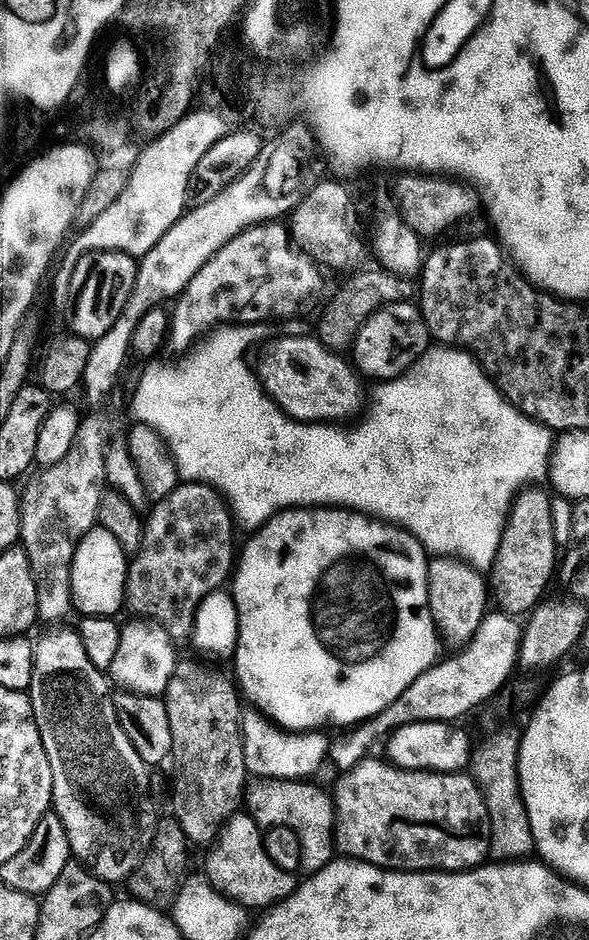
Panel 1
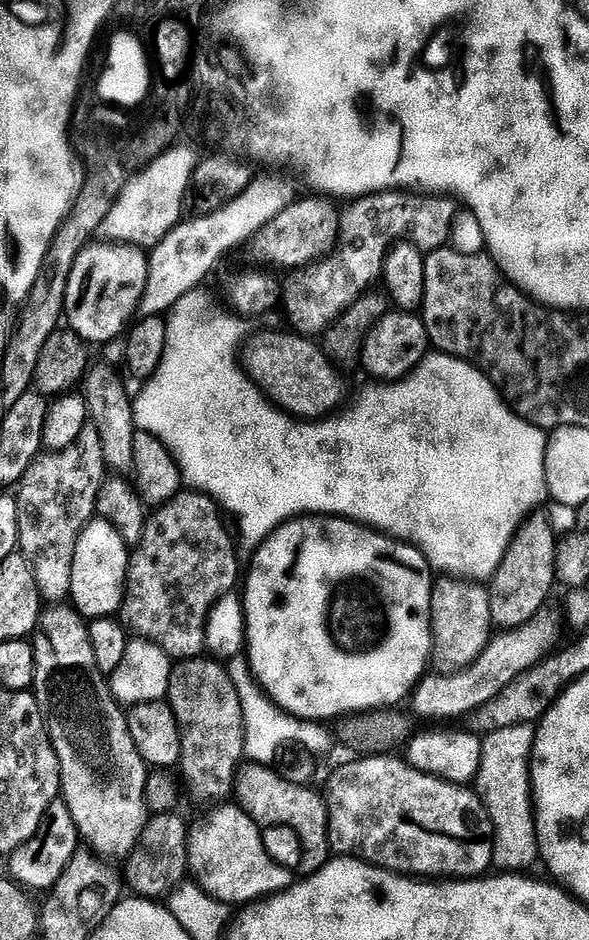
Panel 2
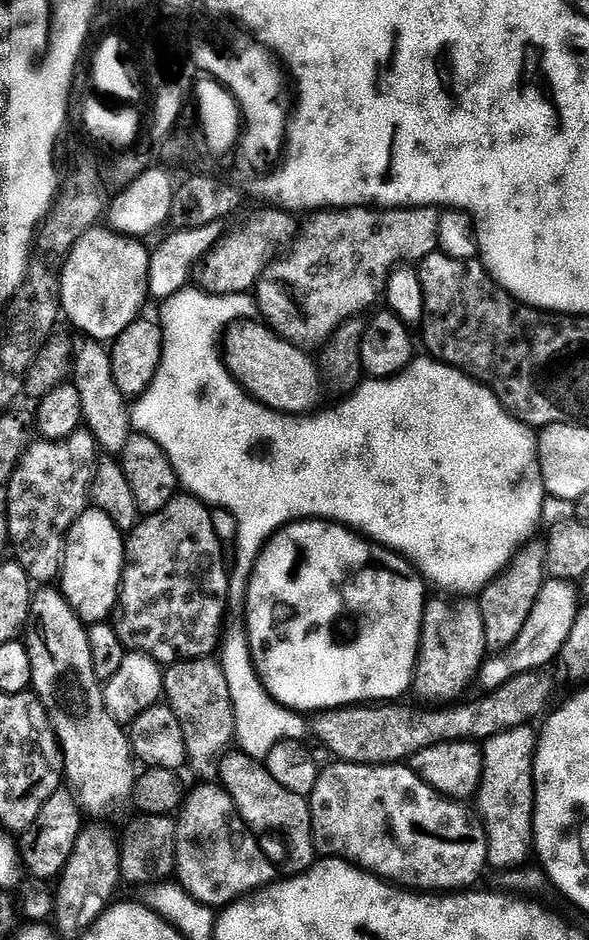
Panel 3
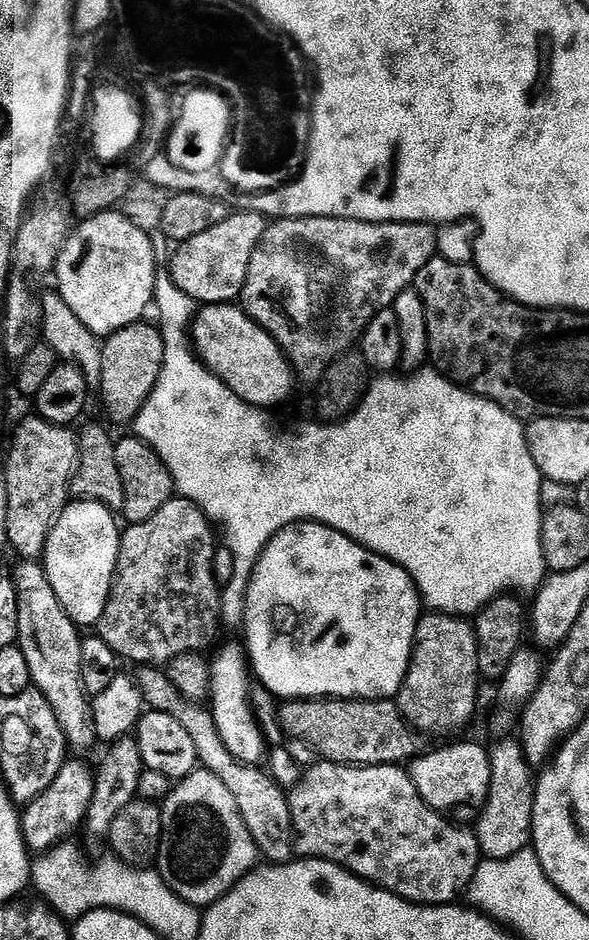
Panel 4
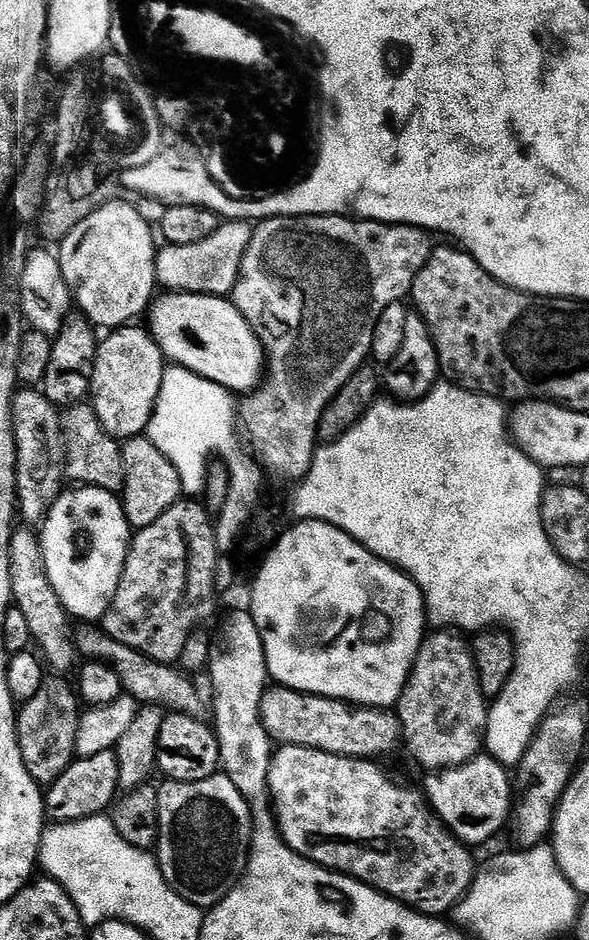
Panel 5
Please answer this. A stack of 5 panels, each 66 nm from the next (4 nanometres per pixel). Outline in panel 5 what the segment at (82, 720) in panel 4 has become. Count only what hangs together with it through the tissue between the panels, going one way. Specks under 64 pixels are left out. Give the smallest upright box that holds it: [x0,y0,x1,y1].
[10,526,78,669]

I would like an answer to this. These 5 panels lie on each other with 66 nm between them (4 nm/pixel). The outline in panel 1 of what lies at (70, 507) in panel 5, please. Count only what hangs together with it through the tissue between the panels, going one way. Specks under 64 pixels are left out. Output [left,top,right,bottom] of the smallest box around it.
[72,527,130,617]

